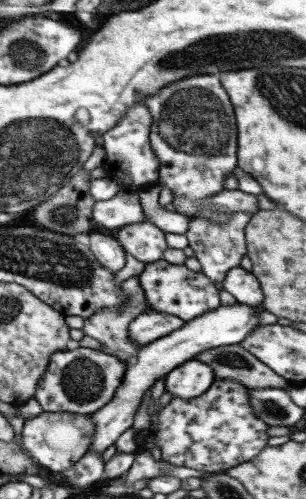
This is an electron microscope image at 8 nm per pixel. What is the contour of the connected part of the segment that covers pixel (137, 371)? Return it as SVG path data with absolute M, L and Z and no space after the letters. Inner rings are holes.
M261 304L220 305L211 311L202 313L199 317L185 321L179 329L175 329L175 331L155 339L155 341L150 341L149 345L140 347L136 358L127 364L122 380L116 387L111 401L108 401L97 411L88 414L95 426L95 435L91 440L88 452L102 452L131 426L133 415L140 405L143 393L154 384L154 381L157 381L157 378L164 377L169 371L181 365L183 361L191 359L199 351L219 347L219 345L239 343L249 331L259 325L258 313L261 310L264 310Z

